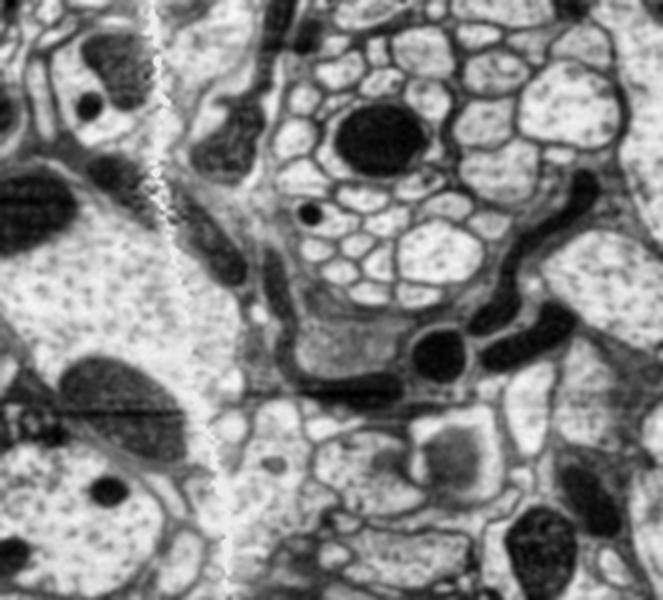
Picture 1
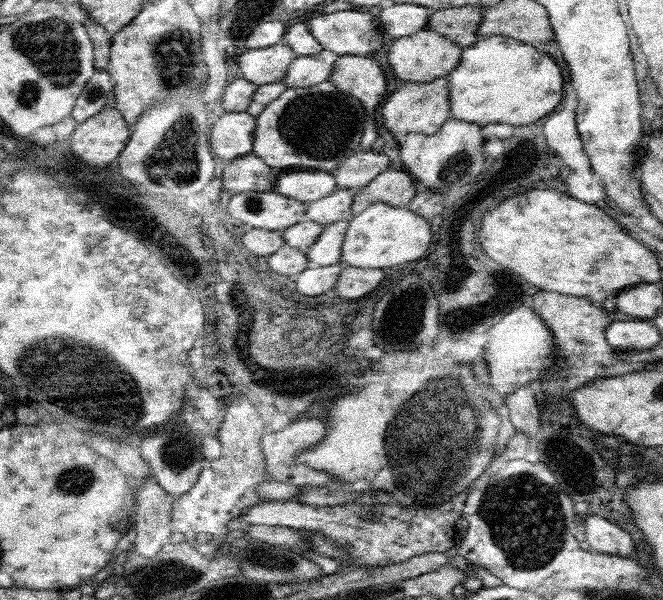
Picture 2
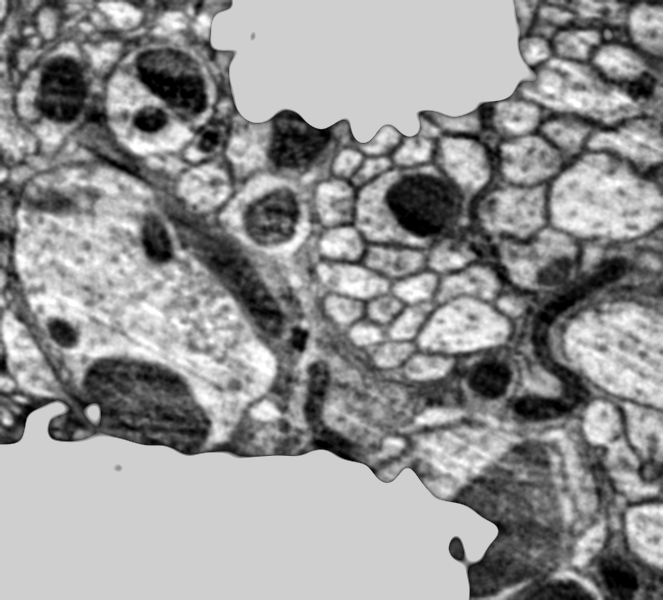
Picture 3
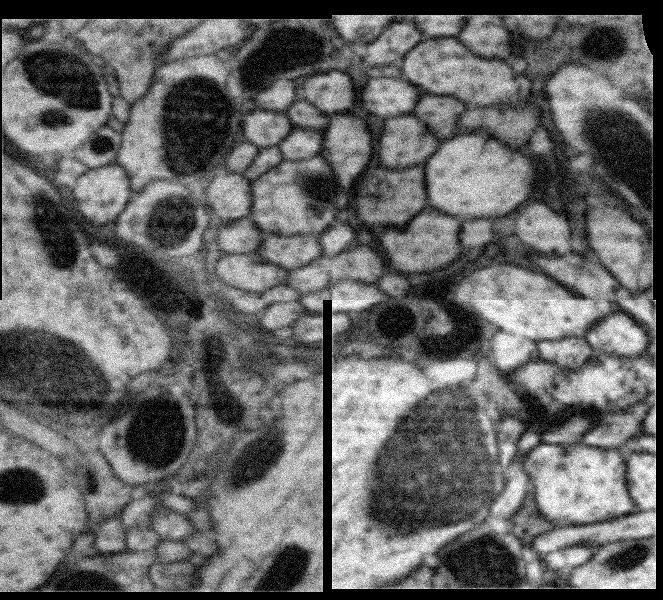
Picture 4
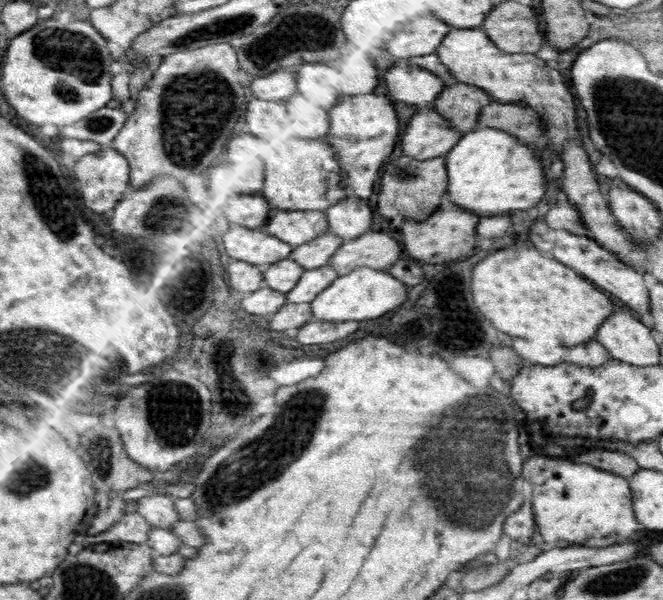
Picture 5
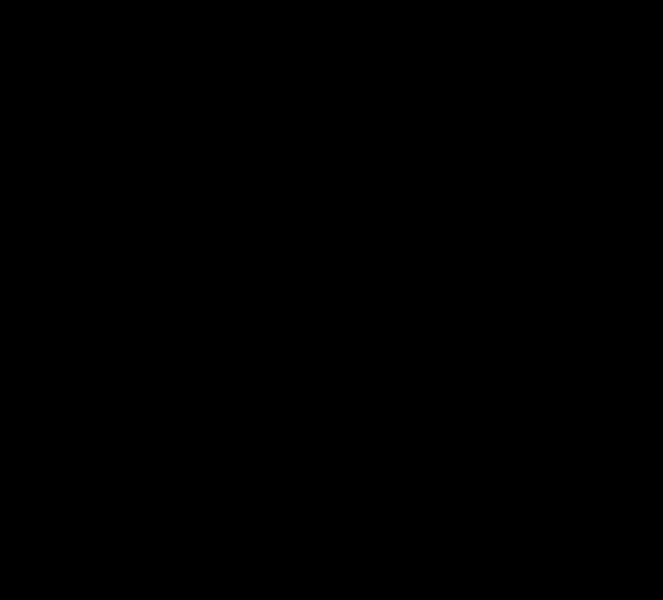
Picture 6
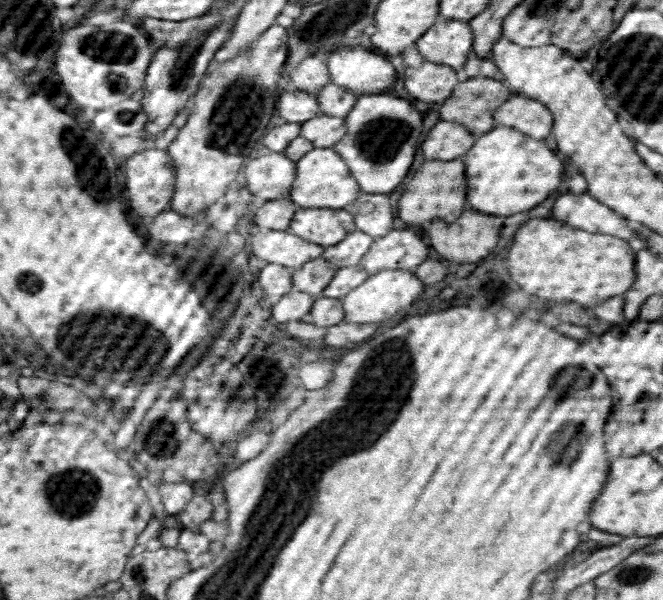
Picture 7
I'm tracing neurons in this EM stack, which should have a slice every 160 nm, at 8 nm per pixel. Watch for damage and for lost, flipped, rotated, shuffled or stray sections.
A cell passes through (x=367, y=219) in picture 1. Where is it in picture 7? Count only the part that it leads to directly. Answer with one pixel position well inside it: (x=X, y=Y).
(x=349, y=253)

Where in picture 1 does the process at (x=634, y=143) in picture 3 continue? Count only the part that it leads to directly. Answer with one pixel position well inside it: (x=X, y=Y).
(x=592, y=45)

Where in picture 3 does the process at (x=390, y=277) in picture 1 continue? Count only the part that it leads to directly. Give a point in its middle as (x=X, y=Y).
(x=412, y=319)

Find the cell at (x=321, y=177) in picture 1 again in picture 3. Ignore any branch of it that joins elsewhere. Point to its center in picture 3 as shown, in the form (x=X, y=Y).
(x=345, y=244)

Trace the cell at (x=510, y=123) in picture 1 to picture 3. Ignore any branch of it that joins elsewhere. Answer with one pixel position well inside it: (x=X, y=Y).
(x=517, y=212)

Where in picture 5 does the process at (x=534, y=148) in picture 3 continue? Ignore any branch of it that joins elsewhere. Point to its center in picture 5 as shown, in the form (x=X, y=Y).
(x=428, y=136)

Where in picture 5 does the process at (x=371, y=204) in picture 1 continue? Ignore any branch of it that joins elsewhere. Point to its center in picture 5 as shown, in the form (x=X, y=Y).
(x=296, y=227)

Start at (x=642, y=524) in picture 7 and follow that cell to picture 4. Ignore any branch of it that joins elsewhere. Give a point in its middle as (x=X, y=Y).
(x=579, y=482)

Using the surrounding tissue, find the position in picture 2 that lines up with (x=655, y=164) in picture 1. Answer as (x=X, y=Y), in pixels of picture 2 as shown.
(x=599, y=124)

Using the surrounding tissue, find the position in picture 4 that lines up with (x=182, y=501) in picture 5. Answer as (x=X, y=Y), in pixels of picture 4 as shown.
(x=171, y=507)

